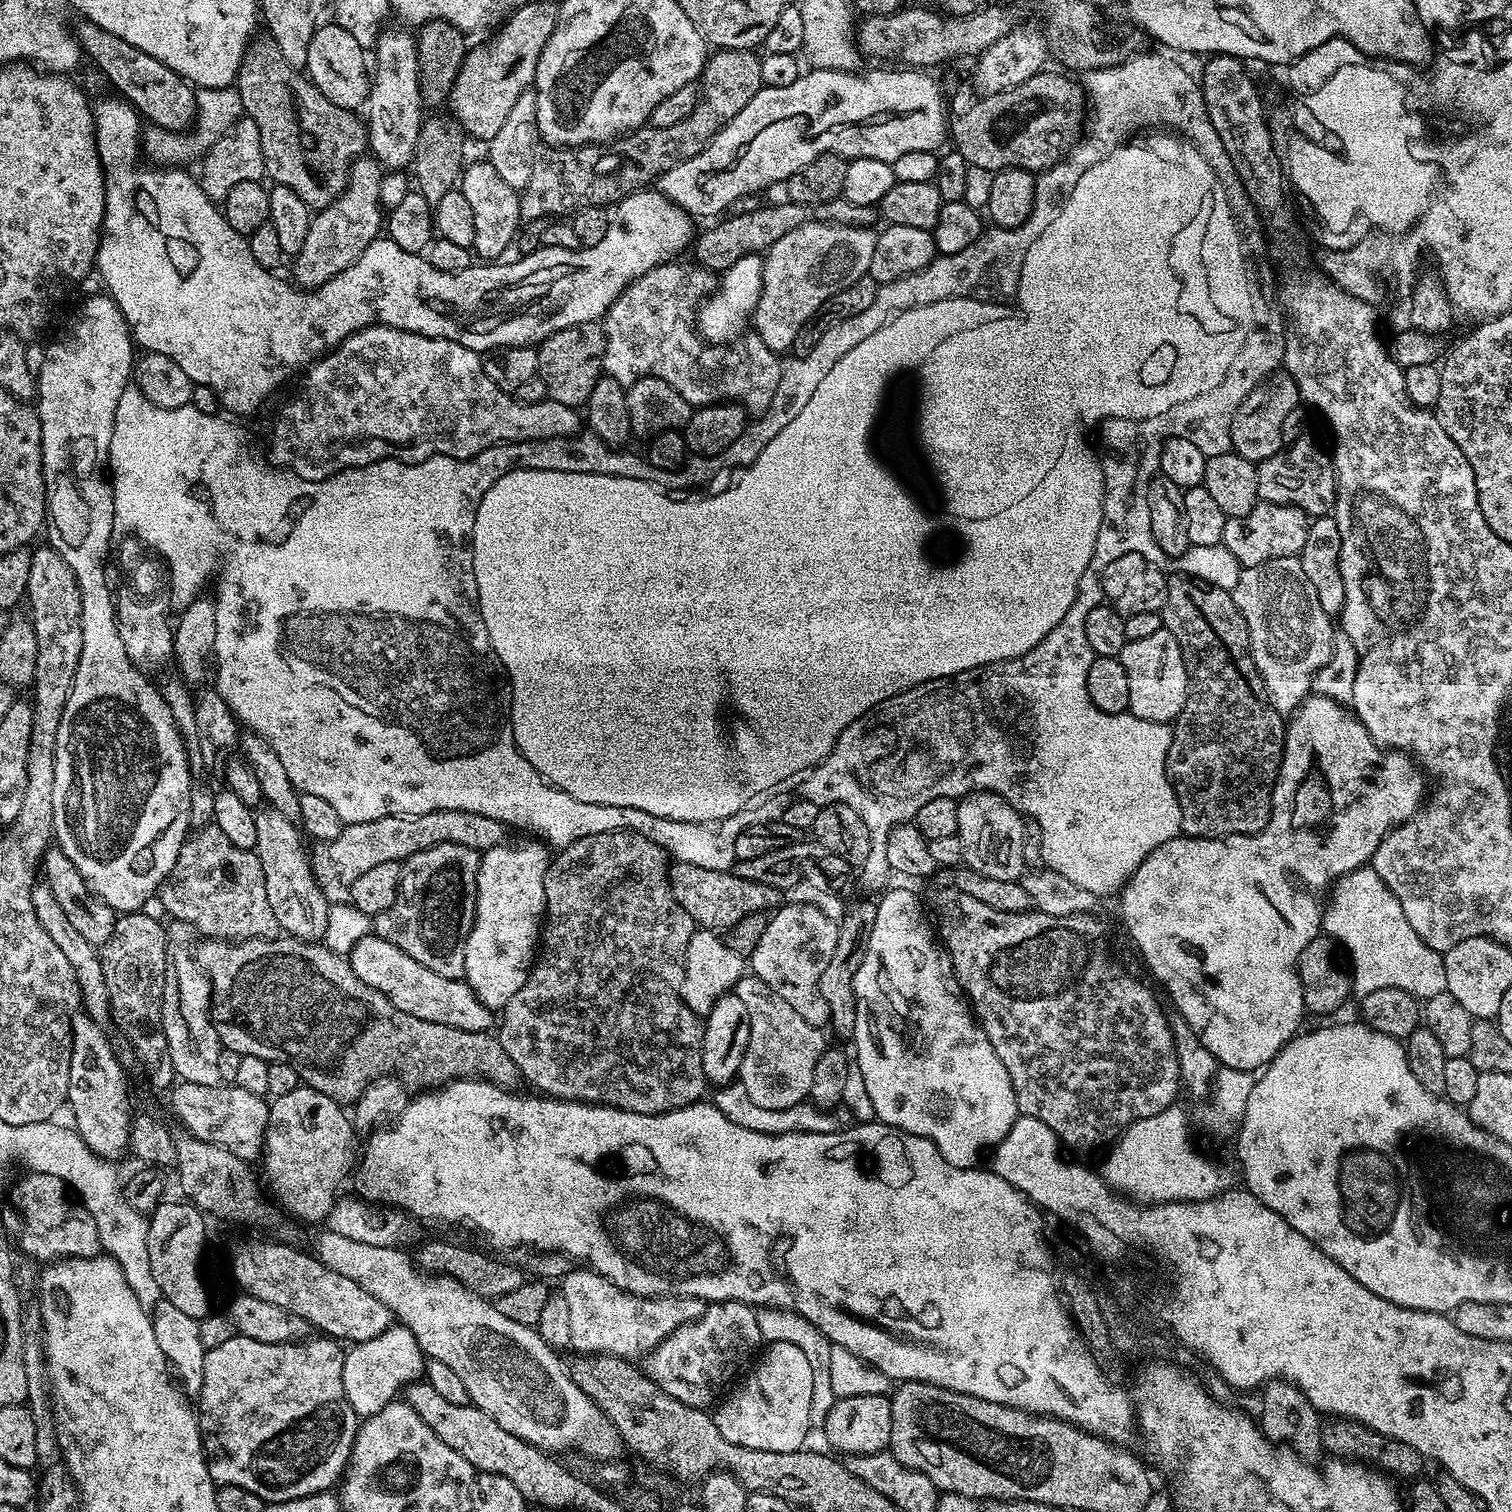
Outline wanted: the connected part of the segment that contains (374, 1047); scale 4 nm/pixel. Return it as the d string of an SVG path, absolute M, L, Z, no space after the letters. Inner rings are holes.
M281 934L274 940L238 940L231 941L227 938L204 938L201 944L194 948L194 957L200 970L207 976L211 988L211 1024L217 1028L223 1047L230 1052L237 1052L239 1056L253 1056L269 1062L287 1061L299 1072L299 1079L307 1087L316 1088L322 1094L337 1102L355 1102L360 1099L363 1090L369 1084L370 1078L381 1074L409 1072L410 1075L425 1076L428 1080L440 1080L439 1082L455 1080L457 1078L491 1078L496 1082L508 1082L504 1080L517 1079L518 1073L514 1062L500 1045L495 1035L486 1032L471 1032L470 1030L458 1030L454 1026L442 1026L434 1022L422 1022L422 1018L414 1018L414 1014L406 1014L390 1002L378 990L366 986L362 978L358 978L352 969L351 959L347 955L330 950L327 944L315 940L299 940L296 936Z

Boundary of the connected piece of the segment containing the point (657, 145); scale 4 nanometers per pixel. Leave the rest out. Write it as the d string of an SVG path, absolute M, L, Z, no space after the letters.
M726 48L723 50L716 50L709 55L708 59L704 61L704 70L698 81L698 87L700 90L700 100L694 106L694 110L686 118L682 118L680 122L677 122L674 126L666 126L665 128L654 128L651 126L645 126L636 129L634 132L627 133L622 136L616 137L611 142L605 142L602 144L584 144L581 148L561 148L559 146L540 146L537 147L534 154L534 170L530 170L530 182L522 189L522 195L520 197L520 219L527 222L530 220L543 220L545 218L568 218L573 213L582 211L584 207L605 207L615 206L620 201L626 199L632 192L639 192L647 189L649 186L655 185L659 181L662 174L666 174L666 170L670 170L674 166L678 166L682 162L686 162L690 158L694 158L700 153L704 147L710 143L716 136L717 132L724 129L724 126L732 121L734 114L738 114L738 110L742 110L746 107L746 102L750 102L750 98L754 98L754 94L758 94L758 90L765 87L762 82L762 66L760 65L761 57L755 56L755 51L746 48Z

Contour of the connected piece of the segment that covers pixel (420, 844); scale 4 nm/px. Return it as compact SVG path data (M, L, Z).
M434 810L430 814L418 814L417 816L374 818L370 822L345 824L344 829L333 840L313 843L310 848L310 863L312 873L316 875L316 879L321 885L344 884L344 886L350 886L360 875L369 872L373 866L379 866L382 862L400 864L422 850L430 850L430 846L457 844L458 846L470 846L475 852L483 854L488 849L505 843L504 832L506 833L505 825L498 823L494 818L486 818L486 814L476 814L470 810Z

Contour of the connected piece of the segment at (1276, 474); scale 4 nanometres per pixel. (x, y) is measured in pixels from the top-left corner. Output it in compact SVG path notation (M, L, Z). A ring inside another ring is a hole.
M1304 436L1281 448L1278 454L1266 458L1256 465L1258 478L1258 494L1265 504L1288 504L1292 508L1300 508L1309 518L1327 516L1336 507L1336 472L1332 469L1332 462L1327 451L1323 452L1310 437Z

